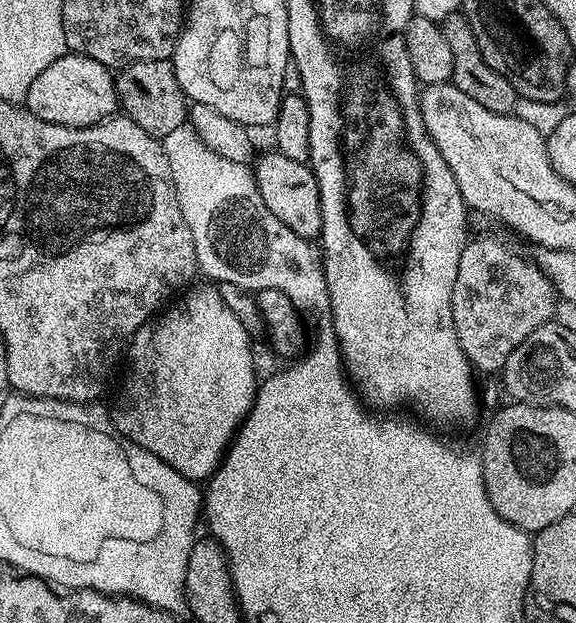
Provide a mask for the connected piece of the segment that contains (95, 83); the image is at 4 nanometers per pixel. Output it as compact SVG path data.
M68 52L53 60L53 64L49 64L33 84L29 84L25 108L49 124L81 128L106 122L120 109L120 105L112 71L89 56Z

